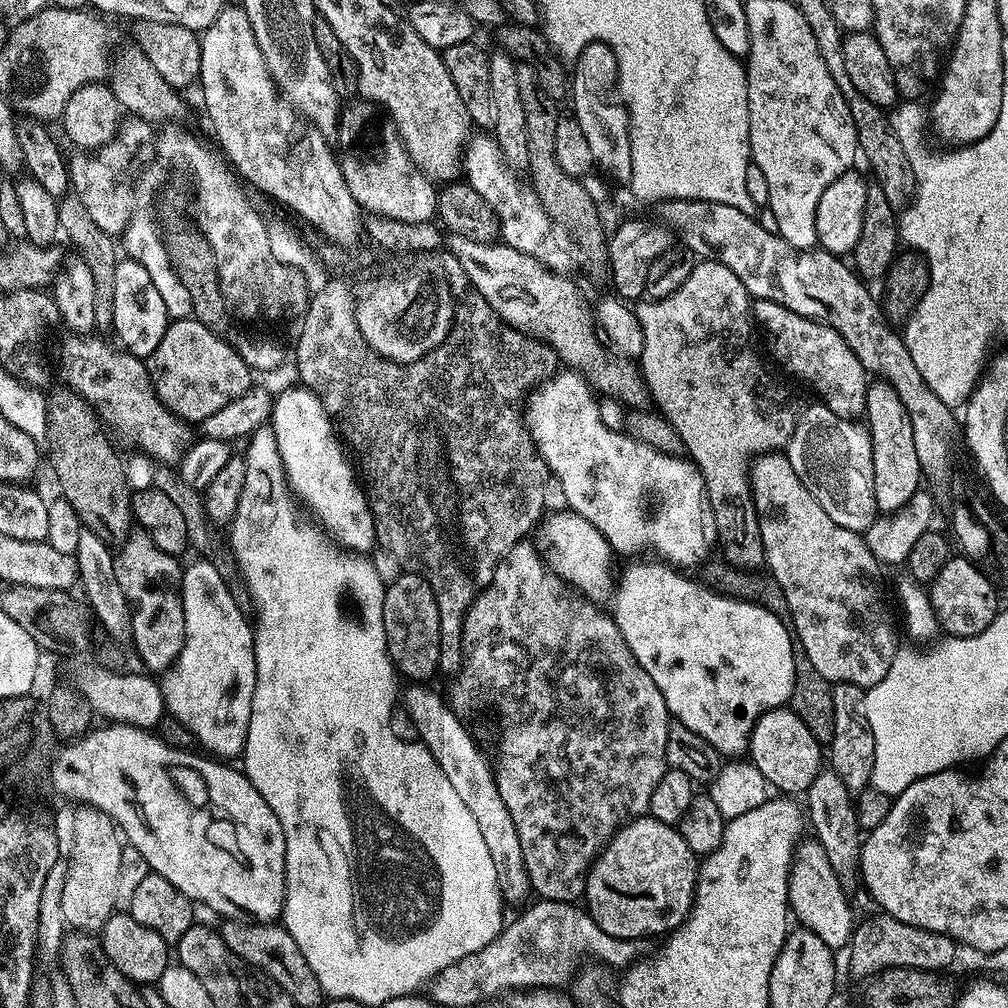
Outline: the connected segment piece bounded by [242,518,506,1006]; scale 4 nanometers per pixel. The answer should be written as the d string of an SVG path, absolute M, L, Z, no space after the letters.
M301 518L298 532L294 528L296 526L280 526L282 532L286 530L288 534L304 534L304 548L288 548L288 552L280 550L280 554L288 554L288 558L272 560L272 576L247 576L242 581L243 587L248 588L249 594L252 595L252 604L256 607L256 620L254 616L256 685L254 686L254 698L252 699L250 726L248 727L242 753L242 761L244 760L242 771L254 786L254 790L258 790L258 794L262 794L262 798L266 798L270 810L274 810L274 814L278 814L278 822L282 822L282 834L286 838L286 890L284 891L282 927L292 935L294 942L298 942L298 950L302 950L306 962L310 962L310 970L314 970L314 978L318 978L325 997L338 1000L356 1000L362 1006L368 1006L368 1004L379 1006L382 1002L390 1002L390 998L413 995L419 989L416 988L419 984L420 987L425 985L433 976L437 976L442 970L446 970L446 966L450 966L450 962L458 962L458 958L466 958L466 954L474 954L474 950L482 950L482 946L489 944L499 934L500 929L504 927L506 923L506 915L504 916L506 905L500 898L498 874L494 874L494 862L490 859L490 849L486 846L486 841L482 839L474 814L470 814L469 808L466 807L466 802L462 802L461 796L454 791L454 786L450 786L450 778L446 778L446 774L442 772L442 766L438 764L434 754L430 754L430 750L419 742L399 740L390 726L392 710L398 704L398 688L396 692L398 673L396 667L392 665L392 659L388 653L388 643L386 642L386 626L384 625L383 614L386 580L380 577L379 570L368 561L369 557L367 555L349 550L344 556L340 556L340 546L333 543L331 539L328 539L325 544L320 544L320 540L325 533L319 527L316 529L307 519Z

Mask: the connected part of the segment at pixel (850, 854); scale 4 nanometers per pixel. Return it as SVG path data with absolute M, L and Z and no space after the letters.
M822 770L816 776L806 793L806 816L813 828L814 838L819 841L822 850L826 850L826 858L830 858L830 867L838 877L842 890L850 898L856 898L862 892L862 877L860 874L860 846L862 829L856 817L854 793L846 790L842 778L831 770Z

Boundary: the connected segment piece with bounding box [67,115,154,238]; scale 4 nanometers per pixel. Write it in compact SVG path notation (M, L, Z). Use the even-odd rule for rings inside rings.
M129 115L121 119L115 136L105 144L95 150L73 151L73 156L67 157L71 191L80 199L82 206L86 206L86 214L94 218L94 226L110 237L119 237L128 225L134 203L134 177L153 151L153 134L154 128L149 121ZM148 137L149 140L146 140Z

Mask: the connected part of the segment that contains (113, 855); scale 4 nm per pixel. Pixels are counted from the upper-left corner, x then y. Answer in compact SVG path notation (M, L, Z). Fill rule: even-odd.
M91 806L77 809L72 816L72 849L66 852L68 869L62 886L60 914L69 929L99 933L101 926L117 911L114 890L124 844L120 829L105 812Z

